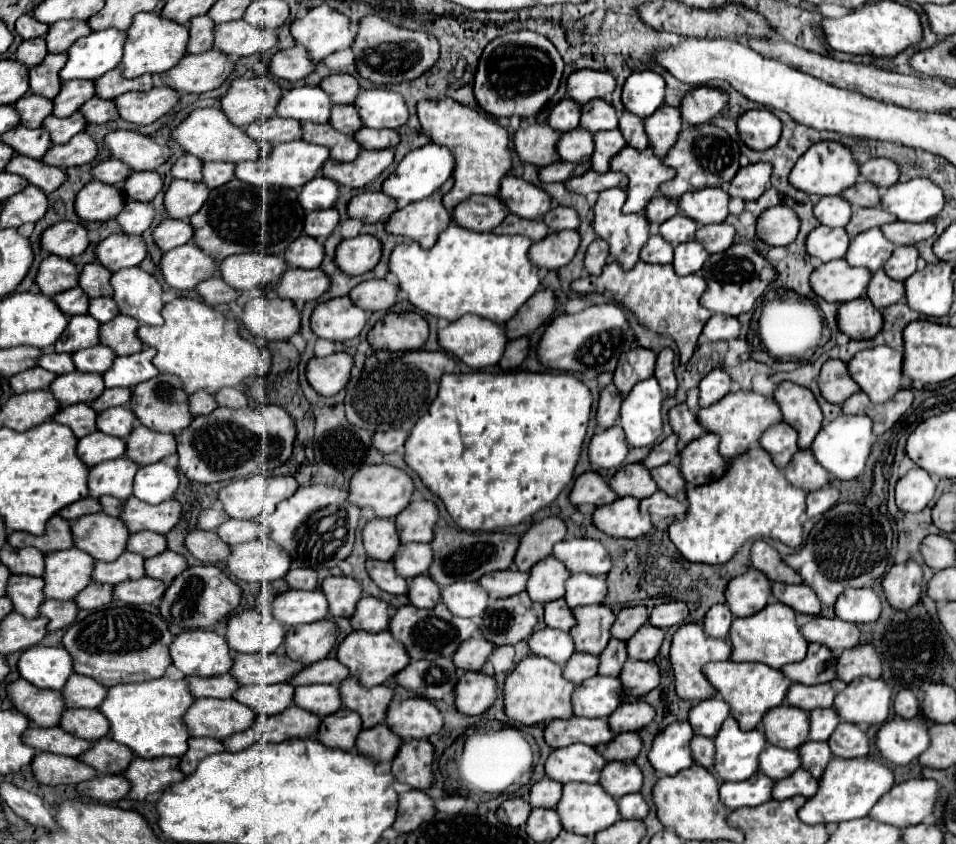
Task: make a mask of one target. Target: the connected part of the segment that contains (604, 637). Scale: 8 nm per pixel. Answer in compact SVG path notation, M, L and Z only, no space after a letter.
M594 604L574 610L574 618L578 626L574 626L570 634L574 638L576 650L588 654L600 654L612 638L610 628L616 620L616 614L604 604L598 606Z

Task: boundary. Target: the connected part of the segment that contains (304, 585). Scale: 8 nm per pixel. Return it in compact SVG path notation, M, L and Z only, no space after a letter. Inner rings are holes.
M296 568L296 574L286 576L290 588L296 590L314 590L318 586L318 572L312 568ZM316 582L316 584L314 584Z

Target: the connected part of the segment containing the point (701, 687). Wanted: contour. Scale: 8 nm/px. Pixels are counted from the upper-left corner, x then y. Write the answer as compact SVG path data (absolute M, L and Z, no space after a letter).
M702 624L680 626L680 630L672 638L672 648L670 648L670 662L672 662L672 668L674 668L674 676L676 676L678 696L686 698L686 700L706 700L706 698L716 696L716 688L704 676L702 666L706 662L714 662L714 660L728 660L730 654L732 654L730 642L726 642L722 638L706 636Z

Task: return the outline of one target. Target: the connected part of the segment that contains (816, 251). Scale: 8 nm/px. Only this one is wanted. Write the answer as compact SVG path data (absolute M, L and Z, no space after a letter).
M816 226L806 238L808 254L820 258L822 262L844 258L848 246L850 246L850 236L846 234L844 228Z

